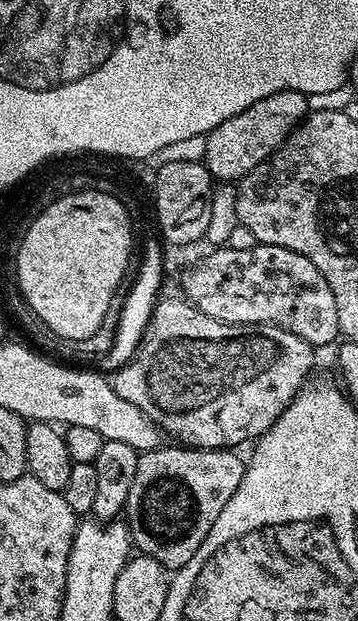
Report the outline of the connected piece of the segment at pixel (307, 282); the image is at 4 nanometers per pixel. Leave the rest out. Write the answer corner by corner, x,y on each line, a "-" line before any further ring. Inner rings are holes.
262,244
233,245
212,249
209,252
212,254
205,255
192,270
184,272
181,294
186,301
218,322
228,322
230,326
276,326
293,332
293,336
301,336
301,340
313,348
327,346
334,338
340,337
333,288
329,288
329,284
325,284
325,276
313,268
313,260
305,260
305,256
289,248

